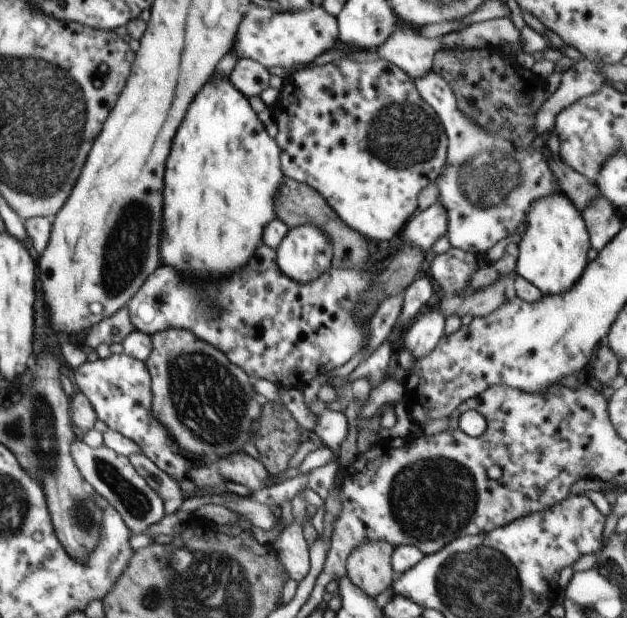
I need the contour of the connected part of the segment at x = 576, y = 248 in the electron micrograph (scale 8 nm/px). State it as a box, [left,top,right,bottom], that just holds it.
[516,192,592,295]

